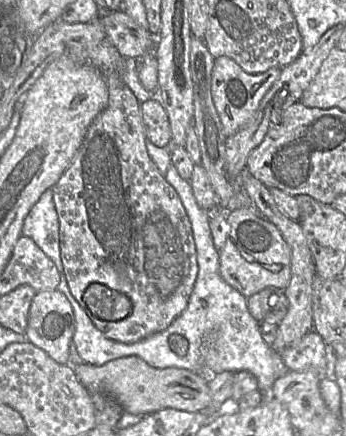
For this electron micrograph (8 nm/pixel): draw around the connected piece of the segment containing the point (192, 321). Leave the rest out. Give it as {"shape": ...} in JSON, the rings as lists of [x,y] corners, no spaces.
{"shape":[[[172,163],[167,169],[165,179],[176,190],[182,201],[182,204],[191,222],[195,241],[198,274],[187,307],[164,331],[153,334],[135,343],[125,344],[117,342],[105,337],[102,332],[100,332],[94,326],[82,307],[71,294],[64,275],[63,266],[58,266],[56,268],[58,273],[60,272],[60,281],[57,290],[65,295],[73,310],[75,331],[72,340],[76,346],[77,353],[85,363],[95,366],[103,365],[111,360],[121,357],[137,356],[150,366],[159,369],[180,368],[189,370],[193,373],[210,375],[219,374],[224,371],[236,373],[238,371],[245,370],[252,373],[256,377],[258,389],[260,391],[270,391],[271,395],[271,388],[274,382],[286,374],[287,367],[281,359],[280,354],[274,352],[269,346],[267,342],[268,336],[263,335],[260,329],[260,323],[249,313],[247,307],[247,298],[229,285],[221,277],[219,250],[216,249],[213,242],[210,229],[210,214],[208,211],[200,208],[197,204],[190,181],[183,179]]]}

